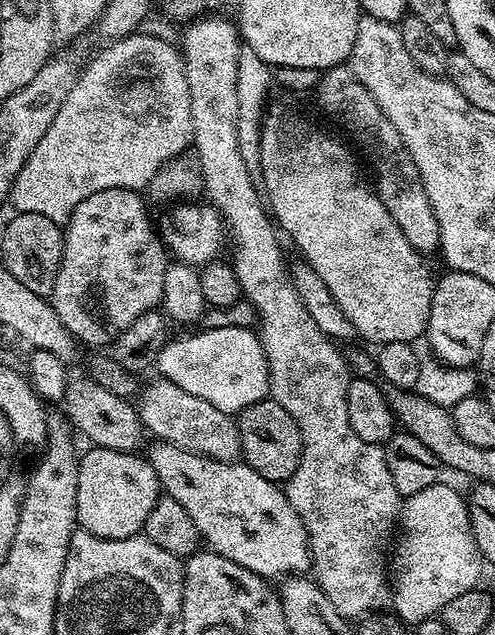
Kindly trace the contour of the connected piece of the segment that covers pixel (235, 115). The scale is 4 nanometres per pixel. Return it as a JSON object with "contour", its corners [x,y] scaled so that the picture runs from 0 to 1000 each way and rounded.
{"contour":[[[406,25],[374,44],[380,47],[372,52],[368,72],[372,112],[384,137],[384,180],[390,181],[388,228],[404,246],[400,268],[408,298],[412,304],[420,302],[418,315],[453,343],[465,392],[469,386],[477,397],[473,422],[485,460],[517,487],[521,529],[537,553],[545,584],[541,616],[547,630],[586,647],[586,660],[602,666],[602,679],[610,685],[610,723],[602,729],[602,742],[594,742],[590,753],[578,759],[578,775],[586,798],[602,805],[602,817],[610,817],[618,830],[622,863],[630,868],[628,901],[659,943],[675,950],[675,962],[705,975],[727,975],[766,943],[768,932],[774,928],[778,932],[780,879],[804,827],[812,784],[804,767],[796,767],[796,754],[788,754],[788,735],[780,735],[774,706],[756,698],[739,698],[739,691],[723,691],[715,672],[707,672],[707,652],[699,647],[705,570],[679,551],[681,539],[653,526],[648,517],[634,509],[632,498],[618,490],[592,449],[586,417],[574,413],[574,398],[558,375],[560,356],[545,343],[535,315],[515,298],[509,276],[489,250],[481,162],[481,99],[489,60],[483,47],[453,27],[420,25]]]}

